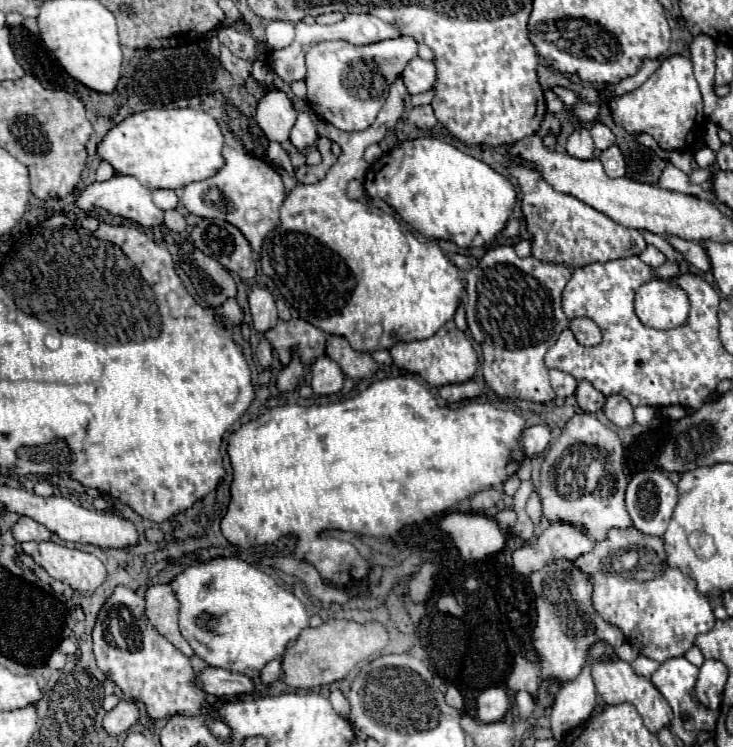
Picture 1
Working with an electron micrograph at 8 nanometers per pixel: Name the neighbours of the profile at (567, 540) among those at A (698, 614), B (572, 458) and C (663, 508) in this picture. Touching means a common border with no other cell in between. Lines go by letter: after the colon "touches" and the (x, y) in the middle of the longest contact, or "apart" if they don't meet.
A: touches (584, 553)
B: touches (574, 526)
C: apart

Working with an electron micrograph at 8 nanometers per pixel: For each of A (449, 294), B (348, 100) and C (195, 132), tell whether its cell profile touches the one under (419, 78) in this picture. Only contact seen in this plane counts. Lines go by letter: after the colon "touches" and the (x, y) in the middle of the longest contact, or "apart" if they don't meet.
A: touches (404, 84)
B: touches (408, 63)
C: apart

